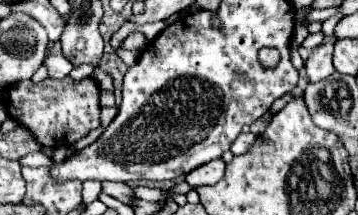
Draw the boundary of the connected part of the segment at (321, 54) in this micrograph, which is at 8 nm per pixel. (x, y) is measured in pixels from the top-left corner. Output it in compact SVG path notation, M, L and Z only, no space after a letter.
M326 37L324 43L320 47L316 47L310 57L306 59L304 67L308 73L308 81L310 83L318 83L326 77L330 77L334 73L334 65L332 65L332 49L334 49L334 37Z

